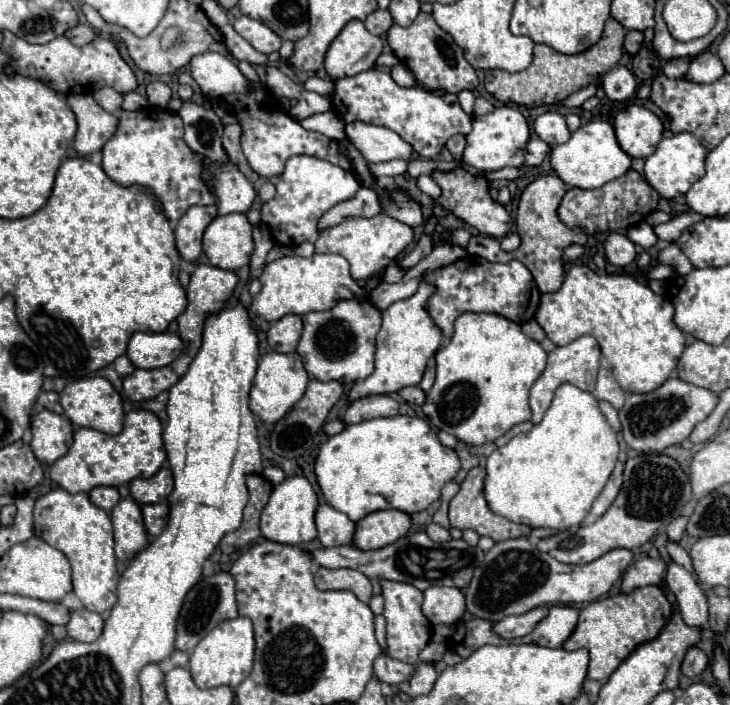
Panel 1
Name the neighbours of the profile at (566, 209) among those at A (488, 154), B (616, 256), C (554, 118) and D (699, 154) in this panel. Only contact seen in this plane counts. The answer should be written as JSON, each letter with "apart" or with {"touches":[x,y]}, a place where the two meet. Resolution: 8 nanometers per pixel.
{"A":"apart","B":{"touches":[615,231]},"C":"apart","D":{"touches":[651,186]}}

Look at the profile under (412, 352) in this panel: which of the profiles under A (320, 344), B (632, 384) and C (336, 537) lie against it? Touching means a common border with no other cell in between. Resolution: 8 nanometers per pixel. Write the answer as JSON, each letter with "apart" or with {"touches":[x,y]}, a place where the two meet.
{"A":{"touches":[374,352]},"B":"apart","C":"apart"}

